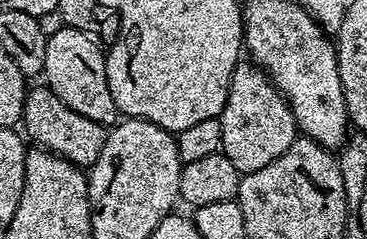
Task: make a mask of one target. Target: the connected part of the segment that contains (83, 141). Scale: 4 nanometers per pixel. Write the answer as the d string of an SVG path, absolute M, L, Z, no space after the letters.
M42 86L31 87L27 91L20 124L25 135L38 143L35 145L41 146L45 151L55 152L57 156L64 157L83 170L89 170L96 162L96 158L100 158L100 150L104 150L107 129L92 122L92 118L84 118L84 114L76 114L76 110L64 106L60 98L48 94L47 89Z

